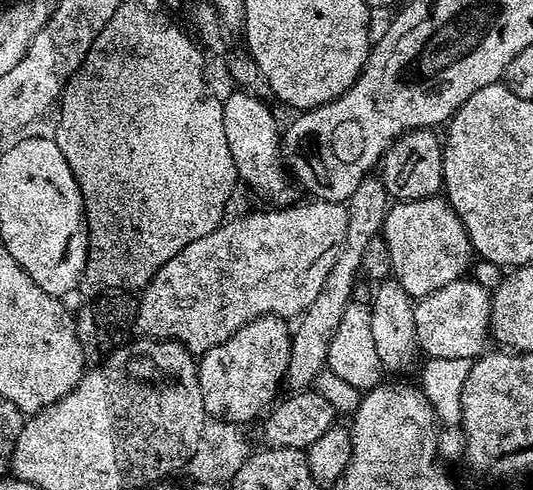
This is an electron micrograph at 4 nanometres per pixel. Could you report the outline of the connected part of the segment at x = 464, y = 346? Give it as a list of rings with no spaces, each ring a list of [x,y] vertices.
[[[475,280],[466,281],[453,282],[427,298],[417,299],[414,307],[415,336],[422,354],[431,358],[473,360],[487,349],[486,338],[488,342],[492,330],[492,294]]]

